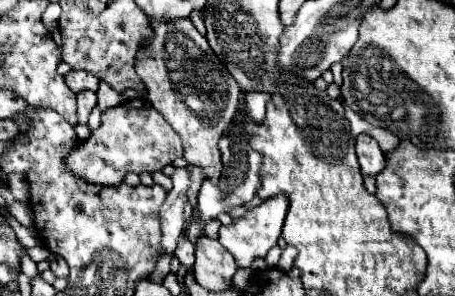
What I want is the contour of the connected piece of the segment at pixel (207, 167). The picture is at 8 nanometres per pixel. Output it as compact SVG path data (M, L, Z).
M189 20L169 22L169 26L157 22L153 28L155 38L145 44L145 50L141 50L141 58L137 60L137 74L147 88L147 100L181 136L187 164L199 166L203 176L217 186L223 168L217 142L237 112L241 86Z

